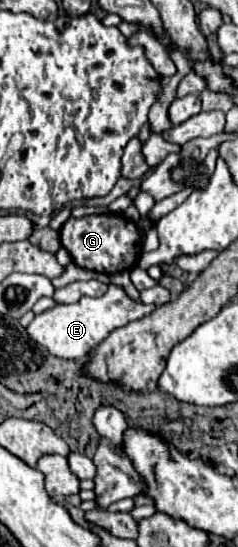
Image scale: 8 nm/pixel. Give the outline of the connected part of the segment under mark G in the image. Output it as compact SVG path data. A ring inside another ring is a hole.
M115 213L89 215L83 219L71 217L61 227L59 237L61 237L61 245L69 251L75 265L107 275L133 269L141 253L141 233L137 225L125 215L115 215Z

